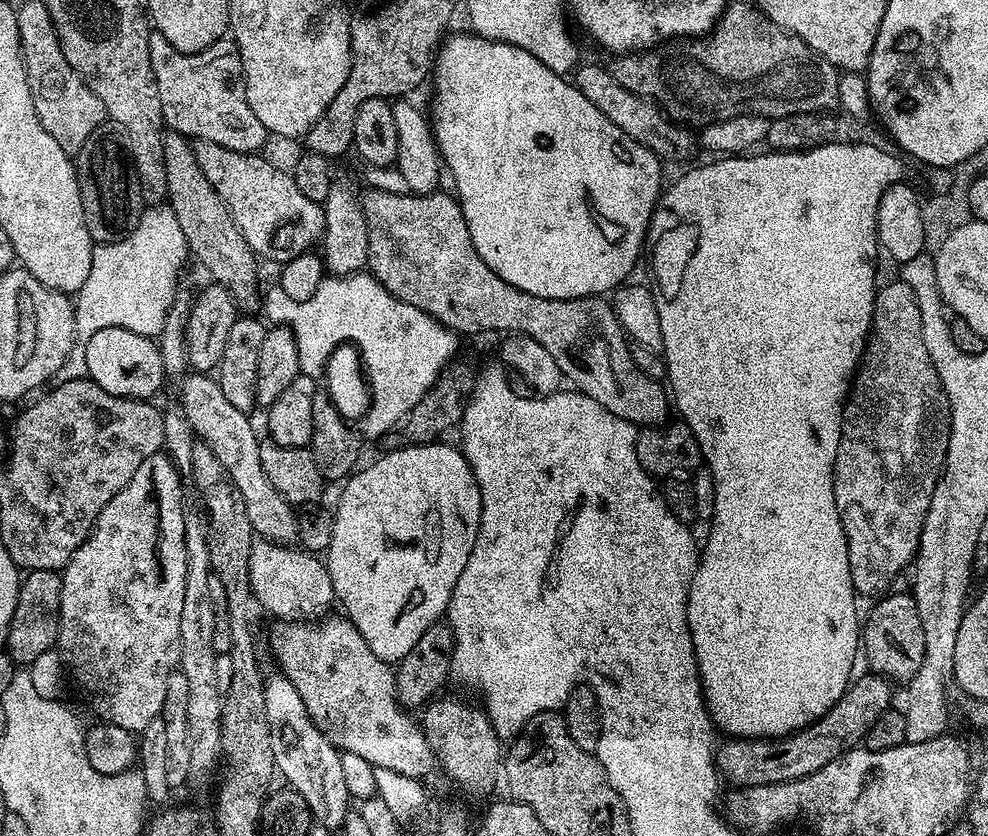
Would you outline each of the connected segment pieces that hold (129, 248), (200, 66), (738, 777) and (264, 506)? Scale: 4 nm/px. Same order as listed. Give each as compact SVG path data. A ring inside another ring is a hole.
M161 202L157 208L145 207L138 226L129 236L123 236L118 242L96 244L92 249L90 274L86 274L86 282L74 296L76 341L68 360L52 375L51 383L58 385L85 375L87 340L104 327L124 327L135 334L159 337L178 295L176 279L180 276L180 267L189 256L178 214L174 214L167 202Z
M161 32L148 33L150 66L162 98L164 123L171 131L181 132L193 141L218 142L239 152L261 151L264 139L270 134L258 122L244 93L244 71L240 65L240 51L231 38L216 40L201 52L179 52L166 42Z
M867 674L868 676L857 675L849 684L848 689L838 698L838 702L824 715L821 720L815 720L807 728L801 728L799 732L794 732L779 738L728 738L725 744L715 749L714 763L717 773L724 776L732 783L732 786L743 786L749 788L755 784L781 784L791 780L801 780L803 776L814 774L822 770L834 758L838 758L842 753L849 752L851 748L857 747L867 737L870 726L884 712L889 711L892 700L892 692L888 689L889 681L879 674Z
M208 374L191 375L185 375L185 380L180 384L179 411L183 412L190 422L193 433L210 446L220 467L227 469L228 476L246 502L246 514L250 514L253 533L264 538L291 537L296 530L293 505L284 500L278 490L274 490L270 478L266 478L262 470L260 440L248 421L249 413L238 410L238 406L226 399L226 394L222 394L220 389L219 379Z

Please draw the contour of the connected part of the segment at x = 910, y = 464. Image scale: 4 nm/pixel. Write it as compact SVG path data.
M893 278L876 293L872 331L844 406L844 425L832 471L836 505L848 543L852 584L857 593L883 593L888 590L883 588L890 587L892 579L915 561L926 514L944 470L951 433L952 407L922 338L915 292L903 280Z

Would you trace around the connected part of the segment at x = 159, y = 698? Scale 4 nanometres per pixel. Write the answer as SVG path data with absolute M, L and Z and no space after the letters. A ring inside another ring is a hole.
M163 451L155 452L150 458L146 458L146 462L142 462L142 466L138 466L138 470L134 470L134 478L130 478L130 482L126 482L126 486L122 490L118 490L118 494L114 494L114 498L110 498L110 502L106 502L106 506L102 510L102 514L98 514L96 525L93 526L92 532L84 541L82 546L78 546L76 553L70 558L70 562L64 565L62 569L62 602L60 603L60 635L58 637L58 648L62 653L63 659L72 667L72 672L89 688L92 692L97 692L104 699L104 708L108 711L107 719L113 724L124 728L126 731L139 734L146 730L146 726L150 726L150 722L154 722L156 716L161 715L164 711L164 699L166 698L166 682L171 672L177 671L180 663L180 639L182 638L182 594L186 594L186 566L188 565L188 551L186 550L186 538L184 537L184 521L186 513L184 513L184 492L180 489L182 477L179 470L176 469L172 462L171 456Z

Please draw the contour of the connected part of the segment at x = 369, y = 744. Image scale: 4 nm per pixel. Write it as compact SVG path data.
M328 616L313 619L311 622L280 622L276 629L272 632L272 652L276 655L276 660L280 663L279 671L286 677L290 678L290 682L294 682L294 686L298 690L298 694L302 694L302 702L306 702L306 710L310 714L310 718L320 731L340 749L341 753L356 754L364 758L366 762L377 768L390 768L395 772L401 772L404 776L415 776L417 778L425 778L432 772L432 767L437 767L438 761L436 754L432 750L431 744L428 743L428 737L424 735L423 727L419 723L416 724L411 720L409 713L402 707L396 695L396 674L393 665L388 665L381 653L375 652L372 645L366 642L366 638L362 638L362 634L354 627L351 620L340 616Z

